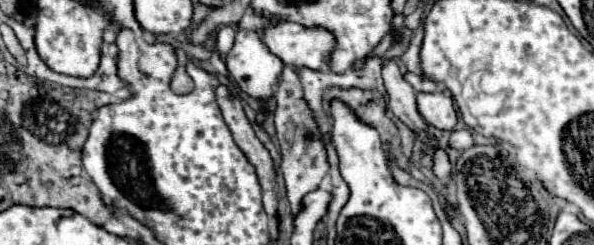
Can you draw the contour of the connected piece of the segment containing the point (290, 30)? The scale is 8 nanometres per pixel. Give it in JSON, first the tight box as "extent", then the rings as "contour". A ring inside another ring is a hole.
{"extent":[261,22,335,70],"contour":[[[273,22],[269,28],[263,28],[261,40],[277,58],[281,58],[281,62],[291,64],[295,68],[303,66],[311,70],[323,70],[329,64],[331,52],[335,48],[335,36],[329,30],[319,28],[319,26],[305,28],[295,22]]]}

